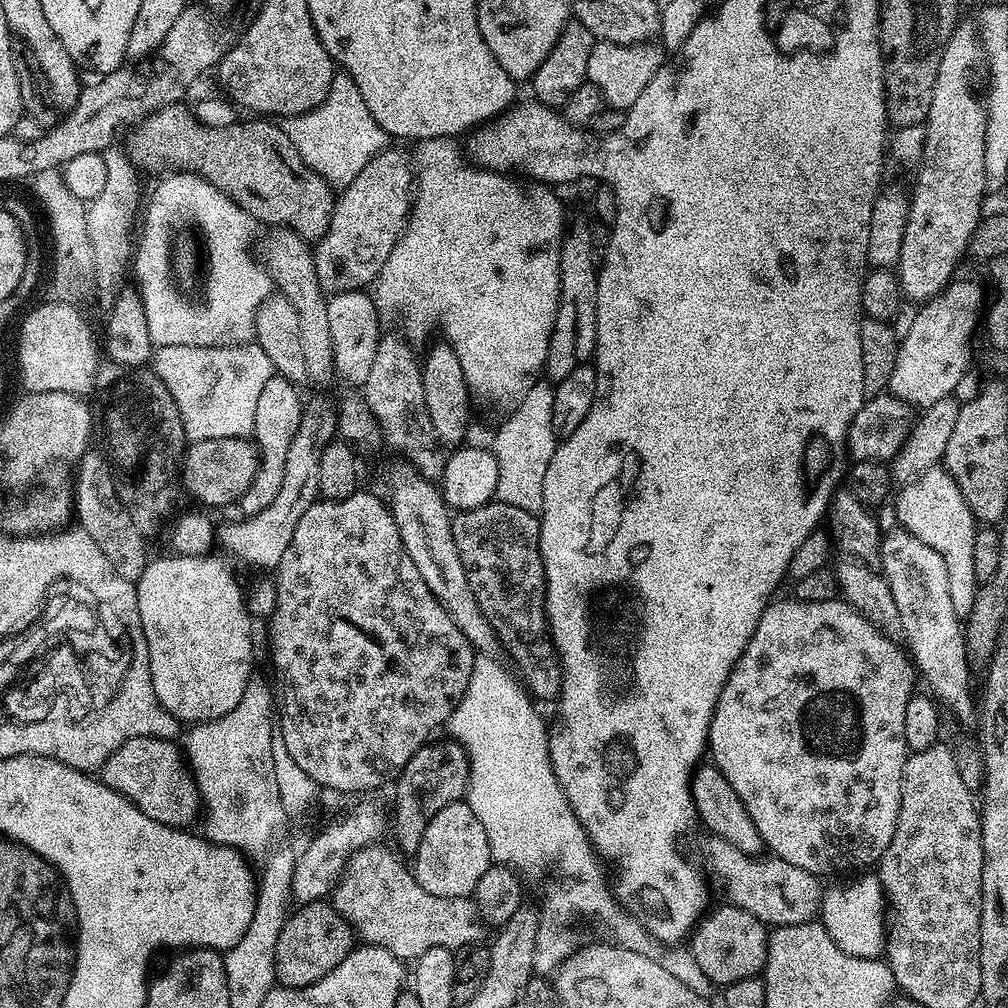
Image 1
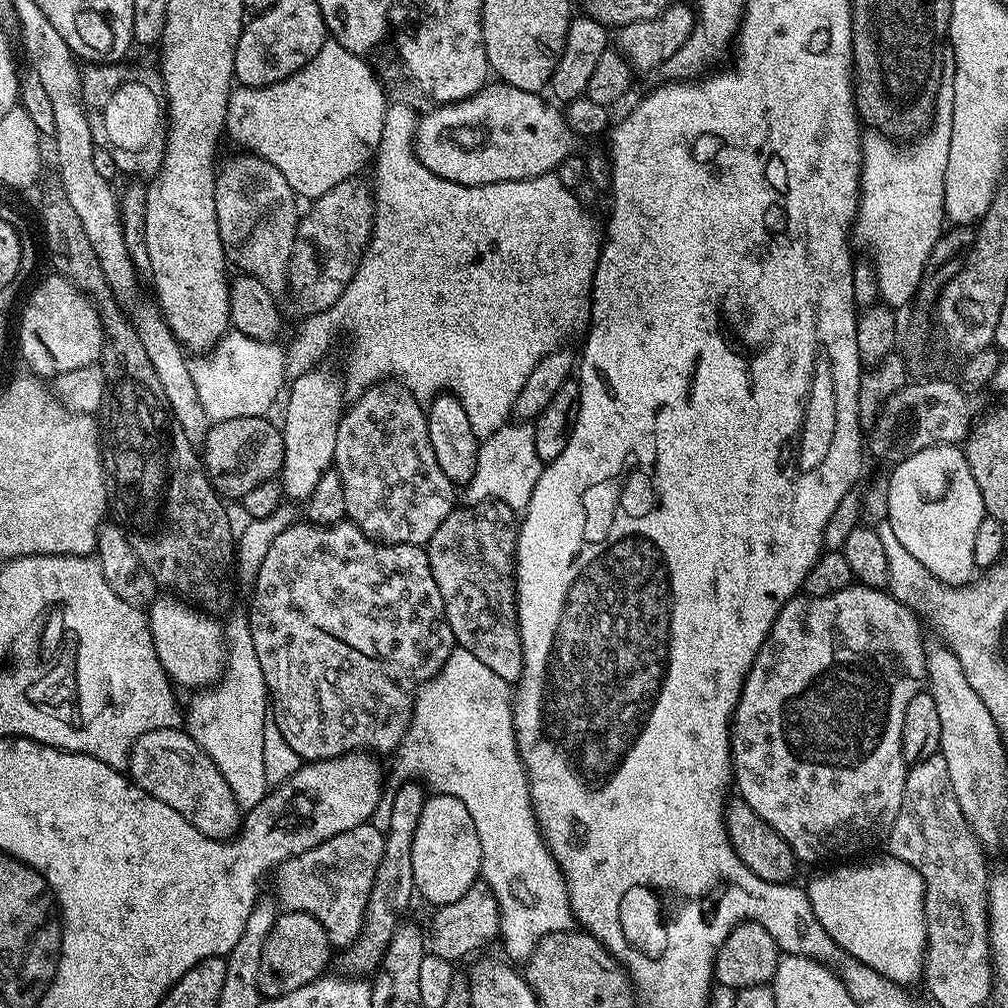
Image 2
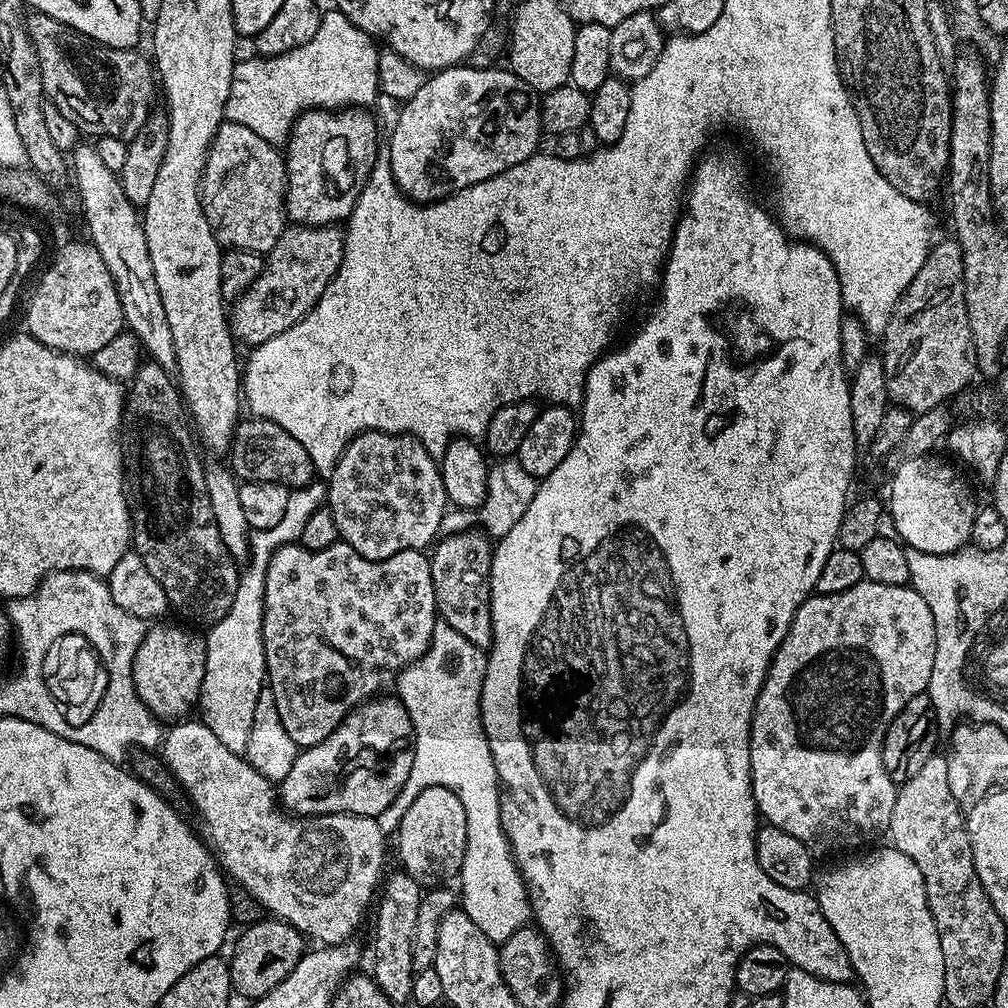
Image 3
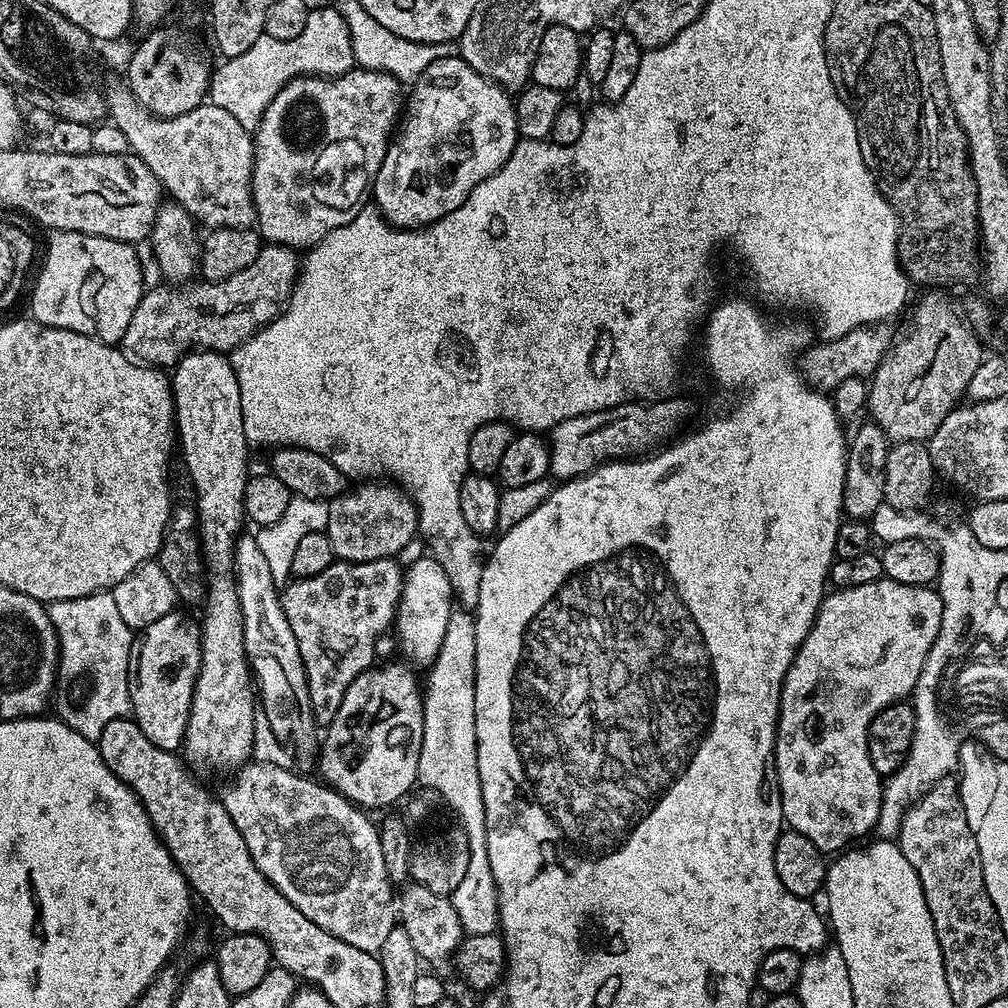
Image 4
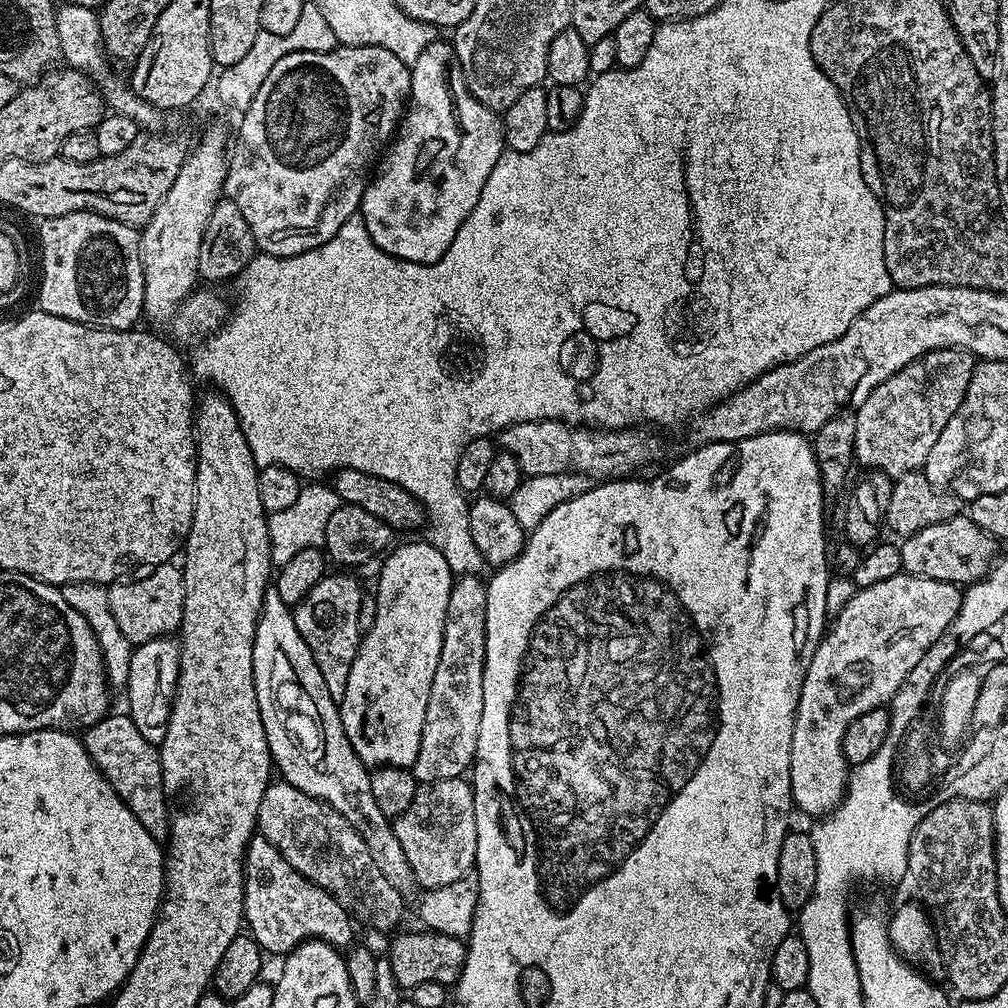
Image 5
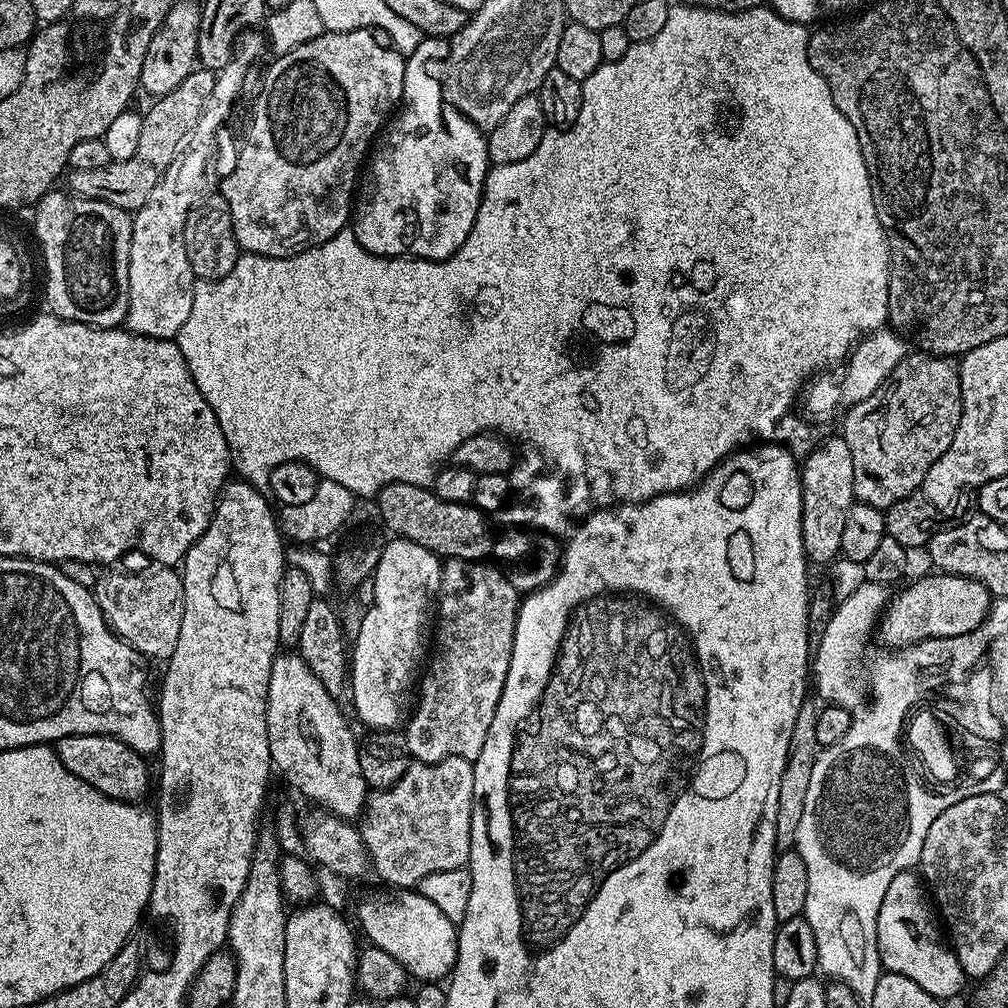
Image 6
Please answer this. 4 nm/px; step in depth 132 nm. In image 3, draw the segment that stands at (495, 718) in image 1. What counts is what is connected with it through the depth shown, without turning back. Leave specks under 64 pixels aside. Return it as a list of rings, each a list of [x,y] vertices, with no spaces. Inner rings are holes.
[[[437,622],[434,626],[432,641],[427,650],[413,664],[407,664],[405,668],[400,669],[400,674],[397,676],[394,685],[394,692],[400,703],[406,706],[406,710],[412,719],[414,743],[412,744],[410,778],[406,778],[406,782],[400,791],[399,799],[407,802],[418,798],[418,794],[422,794],[422,790],[426,790],[430,786],[446,786],[446,790],[454,790],[454,794],[458,794],[458,802],[462,802],[462,810],[466,810],[466,854],[464,855],[464,864],[460,867],[458,873],[458,881],[460,880],[458,896],[462,901],[462,911],[468,915],[470,922],[474,922],[474,926],[478,926],[478,930],[482,930],[482,934],[486,934],[486,938],[490,938],[493,944],[499,946],[510,938],[510,934],[514,934],[519,928],[525,927],[529,923],[532,916],[532,906],[530,903],[530,893],[525,885],[523,876],[520,875],[519,868],[516,866],[516,859],[512,857],[512,847],[508,844],[508,835],[505,834],[504,827],[500,821],[500,793],[502,789],[500,779],[496,773],[496,763],[490,754],[490,742],[484,733],[484,723],[480,720],[480,691],[482,690],[482,682],[484,681],[485,663],[486,656],[481,648],[474,646],[466,638],[462,638],[462,634],[458,634],[458,630],[454,630],[454,626]]]

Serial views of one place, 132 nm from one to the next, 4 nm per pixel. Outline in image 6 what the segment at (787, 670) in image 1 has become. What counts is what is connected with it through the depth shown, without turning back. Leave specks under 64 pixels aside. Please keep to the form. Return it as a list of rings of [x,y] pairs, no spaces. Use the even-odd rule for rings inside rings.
[[[932,575],[936,576],[924,576],[913,584],[905,583],[899,589],[901,592],[889,599],[888,607],[878,621],[878,636],[888,643],[889,649],[899,650],[912,644],[923,644],[925,640],[970,634],[987,618],[994,600],[985,584],[965,576]]]

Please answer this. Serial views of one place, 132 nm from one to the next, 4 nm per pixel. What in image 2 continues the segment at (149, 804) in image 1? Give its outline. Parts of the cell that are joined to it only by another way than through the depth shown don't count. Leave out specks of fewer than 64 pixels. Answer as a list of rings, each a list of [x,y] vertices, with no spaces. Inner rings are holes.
[[[177,727],[142,734],[128,756],[127,771],[133,784],[158,798],[158,802],[174,806],[174,810],[178,810],[178,814],[182,814],[182,818],[186,818],[186,822],[193,824],[202,834],[223,841],[233,835],[232,811],[237,811],[238,805],[230,786],[226,784],[226,778],[222,778],[218,766],[214,766],[202,746],[198,746],[187,731]]]

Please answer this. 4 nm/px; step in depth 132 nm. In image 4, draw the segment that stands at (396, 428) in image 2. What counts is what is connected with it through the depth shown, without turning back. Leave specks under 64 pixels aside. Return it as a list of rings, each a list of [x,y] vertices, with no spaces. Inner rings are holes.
[[[360,482],[357,488],[349,487],[341,496],[336,496],[328,505],[330,518],[326,529],[330,538],[330,546],[334,546],[336,560],[357,564],[358,562],[374,562],[375,560],[391,560],[396,558],[402,546],[418,536],[416,522],[416,506],[403,488],[392,482]]]

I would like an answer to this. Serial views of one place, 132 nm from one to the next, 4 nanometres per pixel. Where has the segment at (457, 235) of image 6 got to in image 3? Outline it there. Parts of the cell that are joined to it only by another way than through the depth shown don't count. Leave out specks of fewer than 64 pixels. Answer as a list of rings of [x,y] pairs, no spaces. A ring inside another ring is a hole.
[[[457,66],[454,68],[442,68],[438,72],[431,73],[431,75],[425,79],[422,90],[418,90],[418,94],[414,94],[414,98],[403,101],[398,122],[390,130],[389,136],[392,137],[388,140],[386,155],[390,162],[390,170],[394,176],[394,182],[397,188],[399,188],[408,199],[414,200],[418,204],[433,204],[436,200],[444,200],[447,196],[453,196],[458,188],[469,188],[478,182],[486,182],[486,178],[494,178],[494,174],[502,174],[502,170],[506,170],[510,166],[518,166],[518,162],[537,155],[539,148],[536,147],[540,144],[540,136],[542,137],[540,106],[537,93],[533,92],[526,82],[522,82],[522,78],[518,78],[507,67],[468,67],[469,66]]]

